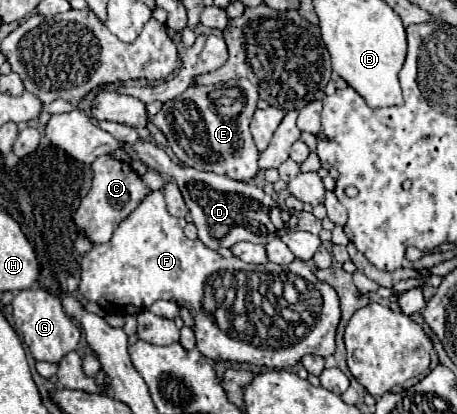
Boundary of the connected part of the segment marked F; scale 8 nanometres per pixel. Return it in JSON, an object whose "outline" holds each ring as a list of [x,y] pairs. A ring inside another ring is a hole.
{"outline":[[[151,191],[141,205],[123,219],[117,229],[113,231],[113,237],[103,245],[93,245],[91,253],[87,253],[81,261],[81,285],[79,291],[87,301],[95,301],[103,305],[105,313],[117,313],[117,315],[137,315],[143,309],[149,309],[155,301],[177,301],[181,307],[187,307],[195,319],[195,337],[197,337],[197,349],[207,359],[223,359],[223,361],[237,361],[237,363],[251,363],[257,367],[267,369],[287,369],[295,367],[303,355],[321,355],[329,357],[335,351],[335,331],[341,319],[339,309],[339,297],[337,291],[333,293],[333,287],[327,283],[321,283],[311,267],[295,259],[289,263],[289,273],[295,273],[299,277],[305,277],[309,283],[309,291],[301,295],[299,303],[285,305],[283,295],[273,295],[271,287],[275,281],[275,263],[265,265],[251,265],[237,257],[221,257],[217,251],[205,247],[199,239],[187,239],[183,235],[185,219],[177,219],[167,213],[163,191]],[[207,275],[209,275],[209,301],[205,301],[205,287],[207,287]]]}

